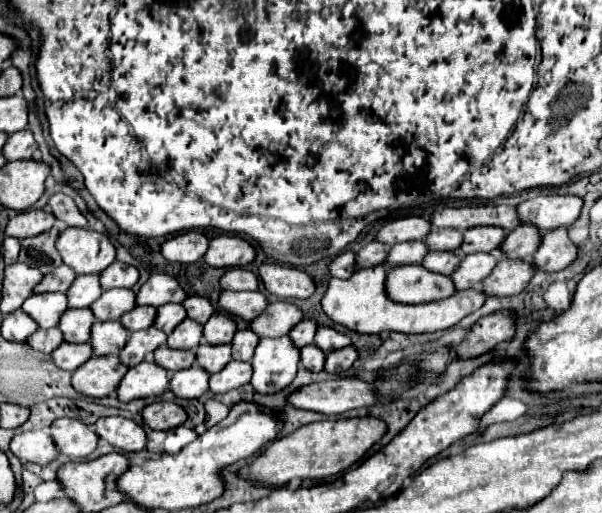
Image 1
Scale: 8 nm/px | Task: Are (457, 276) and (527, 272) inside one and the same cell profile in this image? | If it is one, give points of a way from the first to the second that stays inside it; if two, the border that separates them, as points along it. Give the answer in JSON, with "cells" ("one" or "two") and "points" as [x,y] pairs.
{"cells":"two","points":[[478,288],[479,285],[481,285],[482,280],[484,280],[484,278],[487,278],[492,273],[492,270],[496,267],[496,264],[499,262]]}

